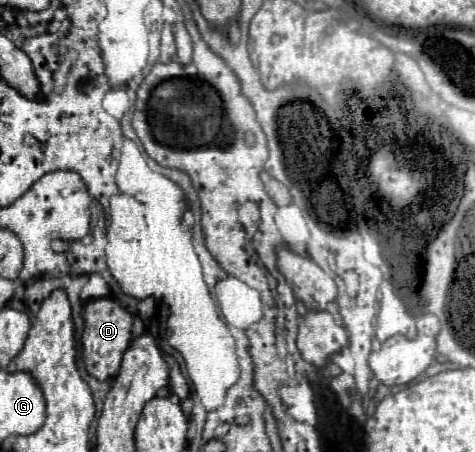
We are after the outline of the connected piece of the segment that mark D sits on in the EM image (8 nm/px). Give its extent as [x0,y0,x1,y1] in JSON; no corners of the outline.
[82,297,132,381]

